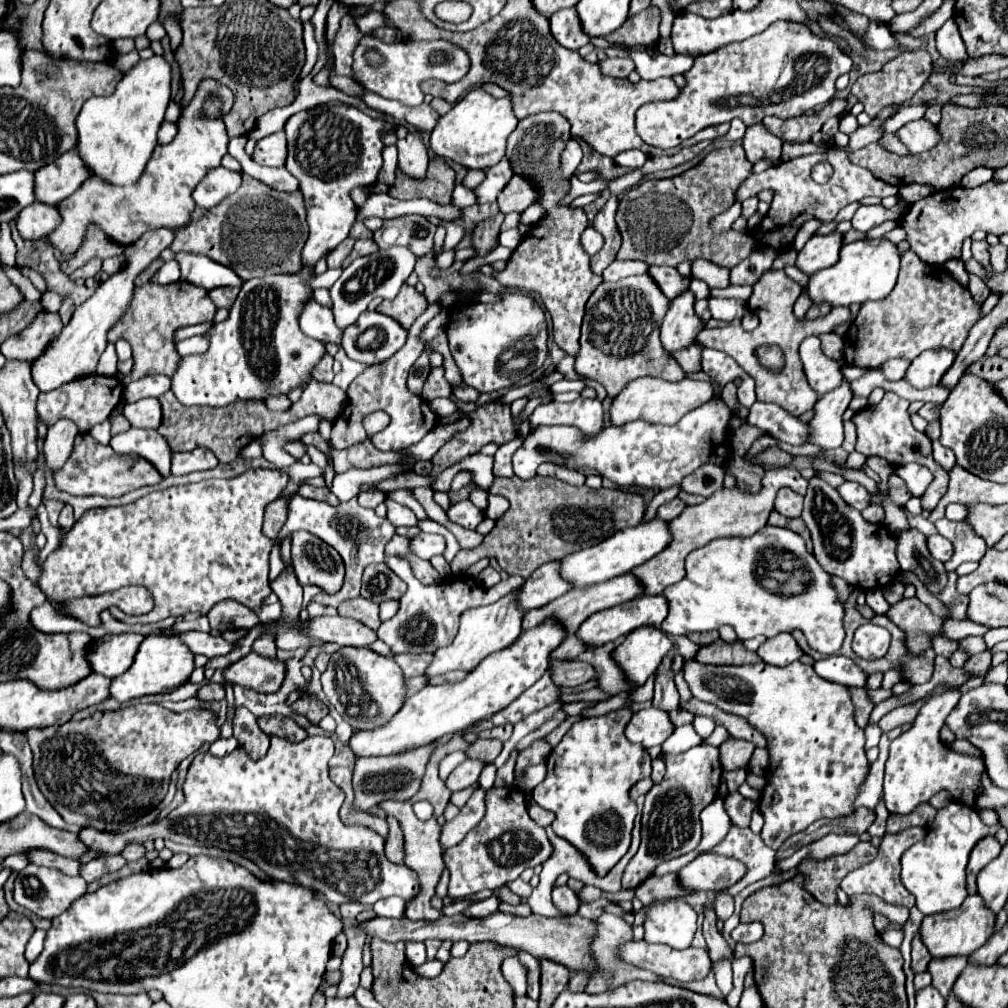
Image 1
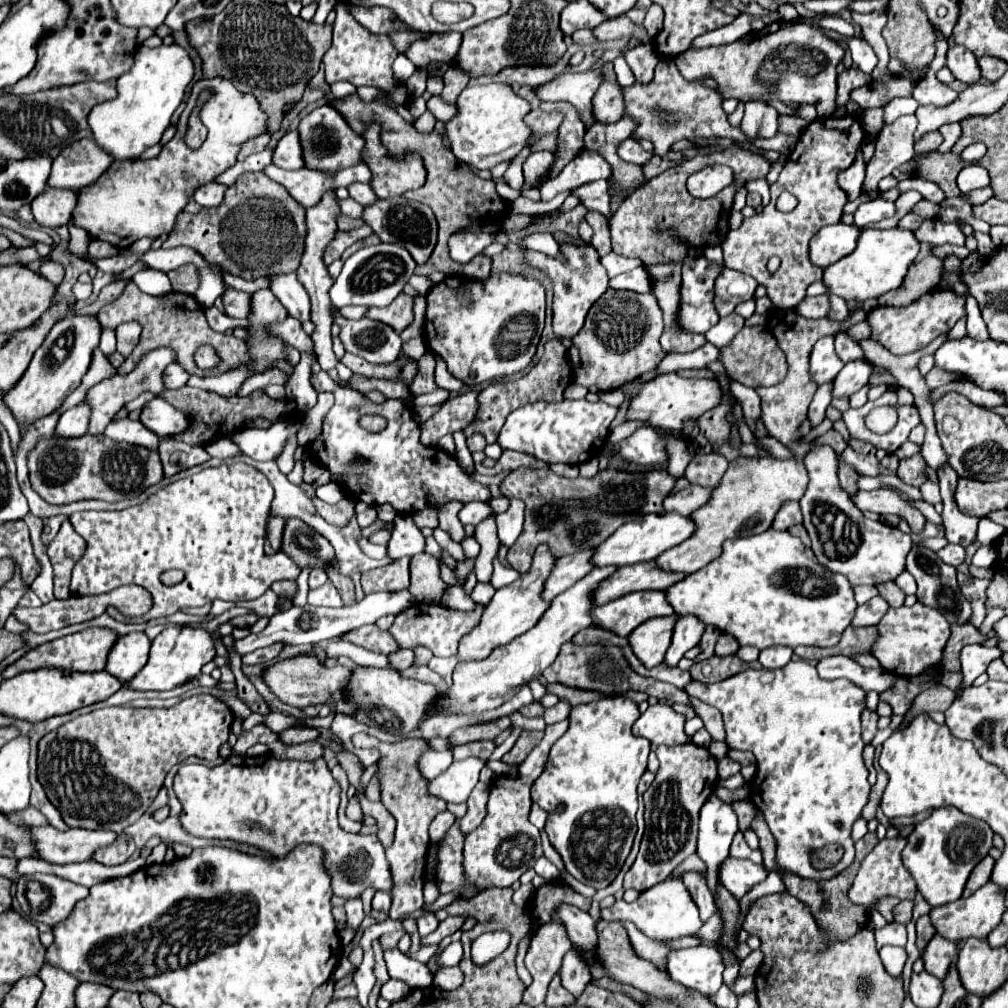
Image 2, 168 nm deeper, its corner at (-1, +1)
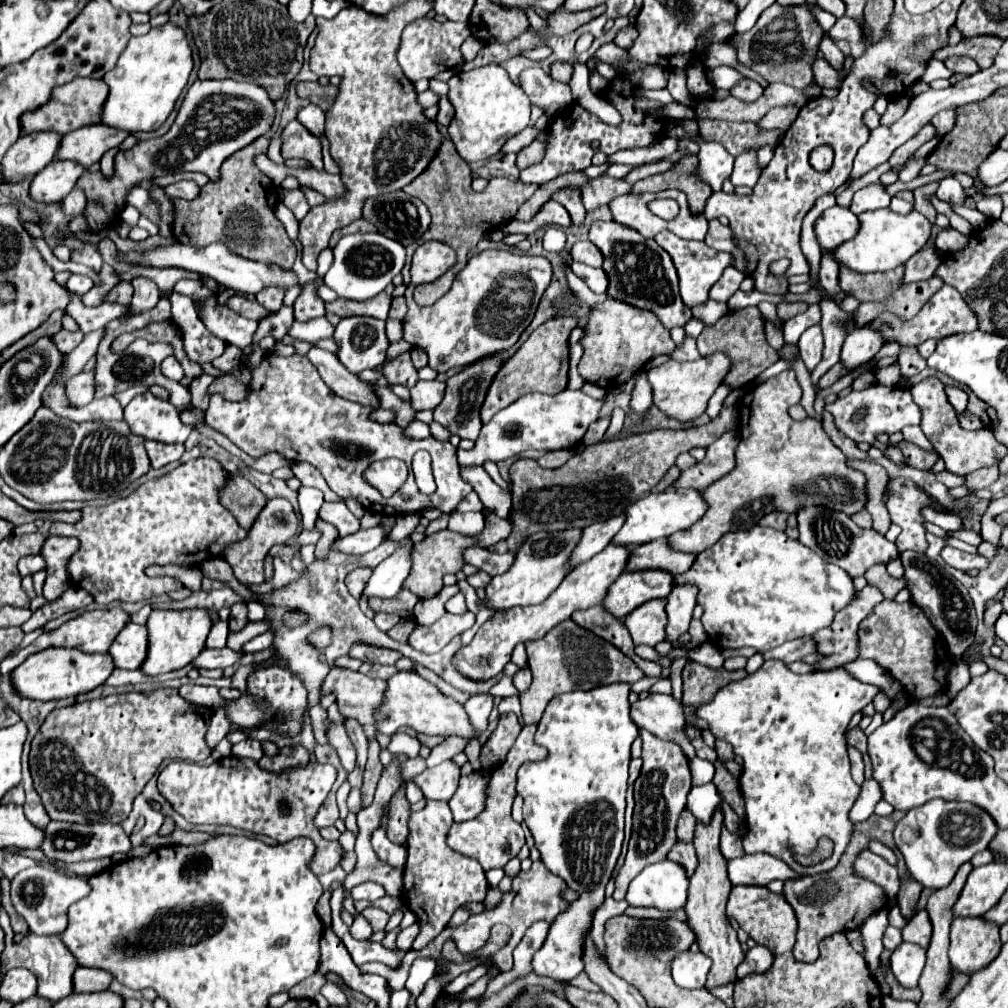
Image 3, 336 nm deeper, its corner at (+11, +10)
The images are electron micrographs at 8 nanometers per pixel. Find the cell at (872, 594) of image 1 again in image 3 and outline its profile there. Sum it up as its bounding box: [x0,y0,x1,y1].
[814,586,884,670]

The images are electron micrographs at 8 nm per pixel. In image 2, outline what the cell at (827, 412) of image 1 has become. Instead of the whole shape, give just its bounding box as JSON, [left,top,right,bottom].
[834,361,872,397]

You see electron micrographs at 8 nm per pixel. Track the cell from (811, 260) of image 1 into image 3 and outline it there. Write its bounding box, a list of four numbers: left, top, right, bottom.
[814,206,858,250]

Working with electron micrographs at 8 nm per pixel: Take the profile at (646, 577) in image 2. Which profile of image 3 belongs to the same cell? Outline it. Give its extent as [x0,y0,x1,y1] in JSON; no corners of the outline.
[626,540,696,574]

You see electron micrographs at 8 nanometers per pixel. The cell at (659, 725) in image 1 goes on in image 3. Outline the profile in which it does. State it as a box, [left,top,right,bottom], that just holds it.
[630,694,694,758]

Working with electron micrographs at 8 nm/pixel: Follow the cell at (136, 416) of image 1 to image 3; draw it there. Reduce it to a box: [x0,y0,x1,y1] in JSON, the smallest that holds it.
[124,392,196,444]

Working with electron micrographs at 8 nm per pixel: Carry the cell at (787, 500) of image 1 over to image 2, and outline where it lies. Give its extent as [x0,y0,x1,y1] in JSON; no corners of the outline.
[772,503,802,531]

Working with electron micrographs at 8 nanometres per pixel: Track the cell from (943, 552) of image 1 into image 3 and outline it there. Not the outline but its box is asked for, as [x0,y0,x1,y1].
[942,546,988,570]

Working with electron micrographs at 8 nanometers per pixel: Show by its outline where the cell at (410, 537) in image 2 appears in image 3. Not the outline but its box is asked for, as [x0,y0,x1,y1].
[334,524,386,554]

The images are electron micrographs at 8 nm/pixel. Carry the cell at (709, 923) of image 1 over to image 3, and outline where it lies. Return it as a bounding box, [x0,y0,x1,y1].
[668,842,696,878]

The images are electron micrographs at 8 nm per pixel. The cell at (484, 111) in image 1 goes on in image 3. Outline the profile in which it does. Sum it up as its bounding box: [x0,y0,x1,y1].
[448,64,530,162]

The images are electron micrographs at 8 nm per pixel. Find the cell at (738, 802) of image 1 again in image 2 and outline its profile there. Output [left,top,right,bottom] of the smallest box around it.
[732,801,754,831]

